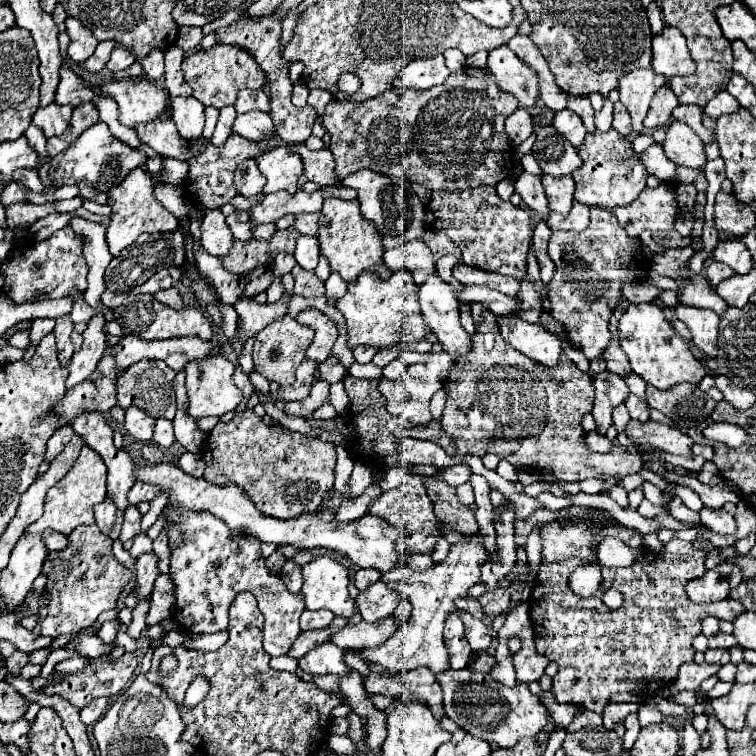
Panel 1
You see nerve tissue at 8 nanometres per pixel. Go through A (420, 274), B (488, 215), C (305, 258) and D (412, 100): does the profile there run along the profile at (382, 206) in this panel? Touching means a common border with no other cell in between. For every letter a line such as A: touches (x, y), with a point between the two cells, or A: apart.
A: touches (403, 243)
B: touches (424, 217)
C: apart
D: touches (377, 172)

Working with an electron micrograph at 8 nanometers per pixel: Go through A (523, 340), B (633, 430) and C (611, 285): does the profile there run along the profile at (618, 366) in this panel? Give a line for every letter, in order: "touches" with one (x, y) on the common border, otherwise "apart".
A: apart
B: apart
C: touches (609, 342)

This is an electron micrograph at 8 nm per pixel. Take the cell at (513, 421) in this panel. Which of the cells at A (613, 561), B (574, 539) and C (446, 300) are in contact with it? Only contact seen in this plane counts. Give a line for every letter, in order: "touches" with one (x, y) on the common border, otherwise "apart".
A: apart
B: apart
C: touches (468, 351)

